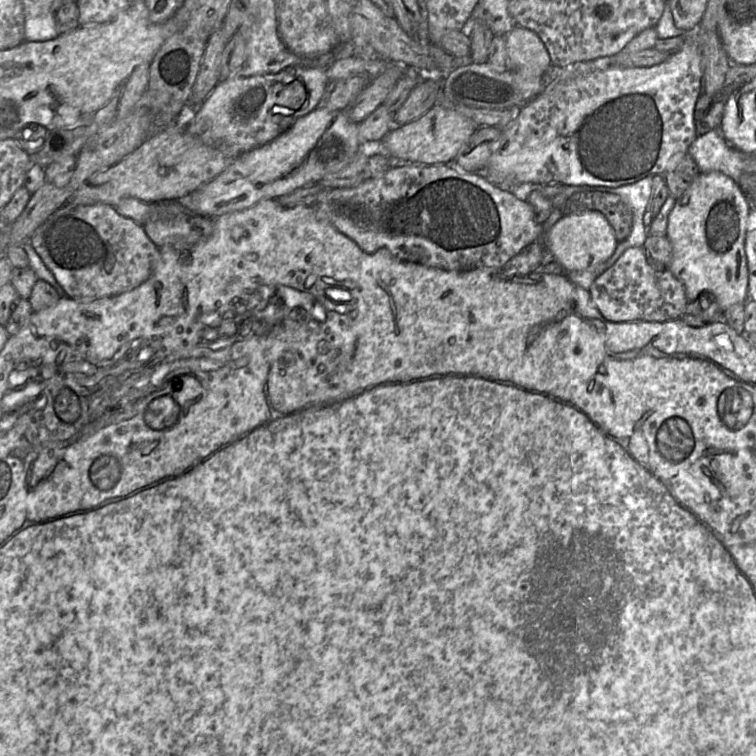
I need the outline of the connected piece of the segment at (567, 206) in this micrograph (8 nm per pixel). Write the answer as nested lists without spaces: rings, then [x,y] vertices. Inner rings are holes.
[[[563,185],[563,189],[551,199],[551,203],[563,215],[599,211],[611,225],[618,242],[625,240],[631,233],[633,214],[619,195],[601,192],[592,189],[592,186]]]

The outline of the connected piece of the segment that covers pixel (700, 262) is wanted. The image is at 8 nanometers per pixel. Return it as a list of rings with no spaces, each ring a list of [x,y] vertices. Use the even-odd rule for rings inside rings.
[[[719,171],[701,173],[684,194],[676,199],[666,231],[672,245],[672,260],[668,270],[683,283],[688,303],[697,300],[703,293],[710,293],[721,309],[726,311],[734,304],[746,304],[749,300],[745,238],[750,210],[751,205],[738,183]]]

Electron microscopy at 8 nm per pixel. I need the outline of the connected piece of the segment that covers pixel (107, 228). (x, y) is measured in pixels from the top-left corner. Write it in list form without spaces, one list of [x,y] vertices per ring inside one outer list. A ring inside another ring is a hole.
[[[105,203],[65,204],[36,229],[29,243],[52,272],[66,296],[74,300],[115,296],[140,286],[151,276],[159,257],[159,248],[147,236],[142,225],[120,215],[113,206]]]

